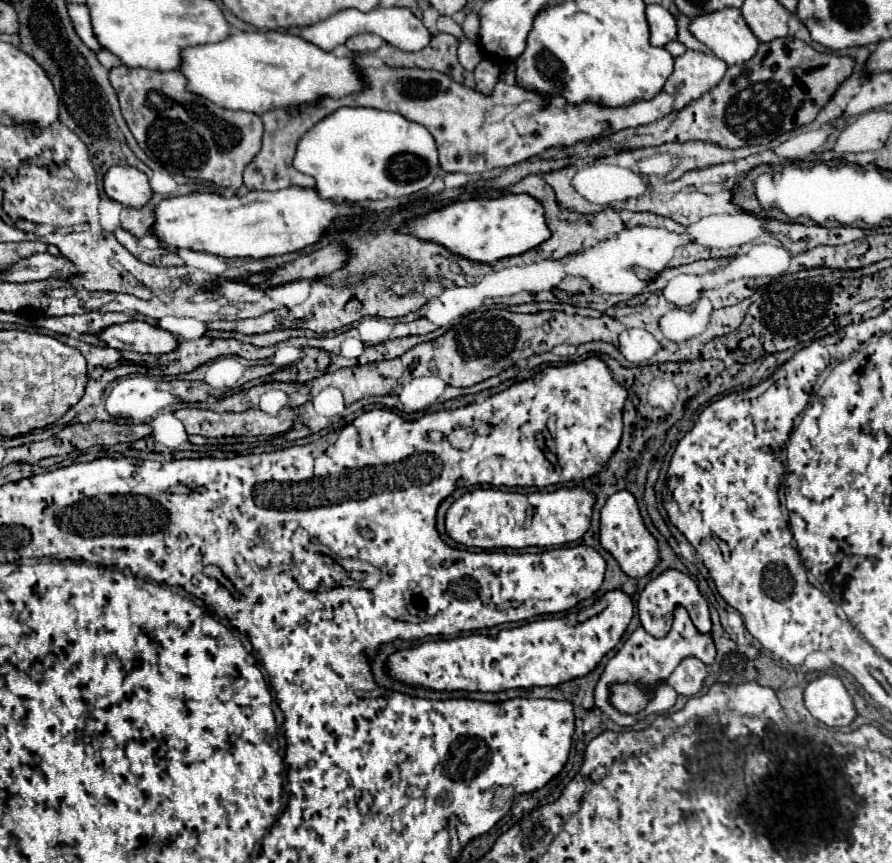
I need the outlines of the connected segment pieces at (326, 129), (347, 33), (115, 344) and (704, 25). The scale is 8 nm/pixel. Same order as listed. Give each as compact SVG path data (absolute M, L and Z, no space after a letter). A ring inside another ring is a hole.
M339 108L335 114L329 114L317 122L301 140L293 158L293 166L315 178L315 188L321 198L327 200L347 200L347 202L365 202L381 200L387 196L405 196L415 194L437 178L439 172L439 152L435 138L427 128L417 122L409 122L401 114L383 112L375 108Z
M393 6L393 8L375 8L371 12L361 12L361 10L355 10L355 8L341 10L341 12L333 14L331 18L323 20L323 22L301 28L299 36L305 38L307 42L313 42L315 46L319 46L323 50L333 50L335 46L345 44L347 38L351 38L355 34L365 34L365 32L377 34L385 42L389 42L389 44L393 44L401 50L407 50L407 52L419 52L431 40L431 32L425 28L421 18L417 18L409 8L397 8L397 6Z
M137 320L115 324L103 330L99 338L115 350L133 350L139 354L167 354L181 344L177 334Z
M737 8L693 18L689 30L699 42L709 46L713 54L725 60L729 66L751 60L761 44Z

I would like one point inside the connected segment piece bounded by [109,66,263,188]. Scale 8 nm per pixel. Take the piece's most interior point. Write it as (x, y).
(187, 134)

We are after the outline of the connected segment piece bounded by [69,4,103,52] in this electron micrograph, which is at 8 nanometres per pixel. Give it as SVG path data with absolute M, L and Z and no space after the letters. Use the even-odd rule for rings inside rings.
M69 4L69 14L71 14L71 20L73 20L73 24L75 24L75 30L77 30L79 38L85 42L85 46L91 48L93 52L103 50L103 46L99 44L97 36L93 34L89 8L87 8L85 4Z

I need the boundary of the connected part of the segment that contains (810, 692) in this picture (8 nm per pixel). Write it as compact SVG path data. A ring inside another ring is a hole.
M821 676L809 682L803 696L811 716L829 728L847 726L857 716L851 696L835 676Z

